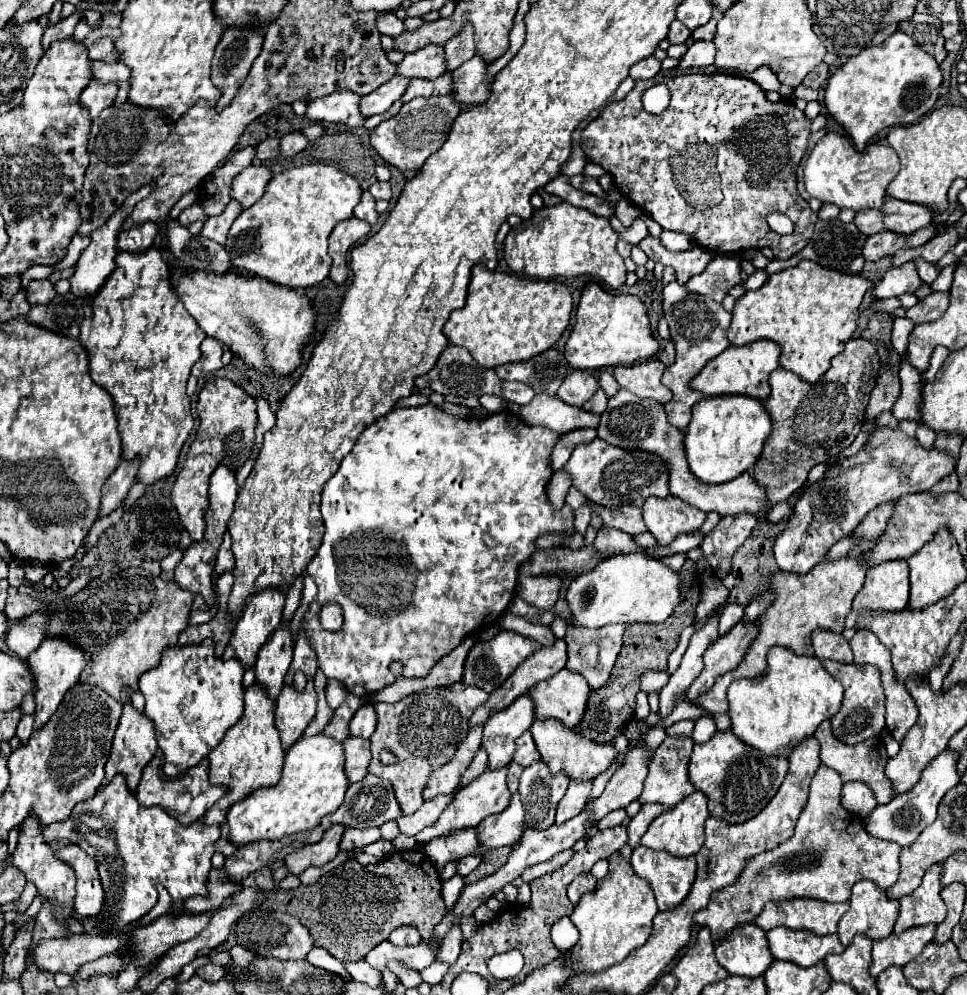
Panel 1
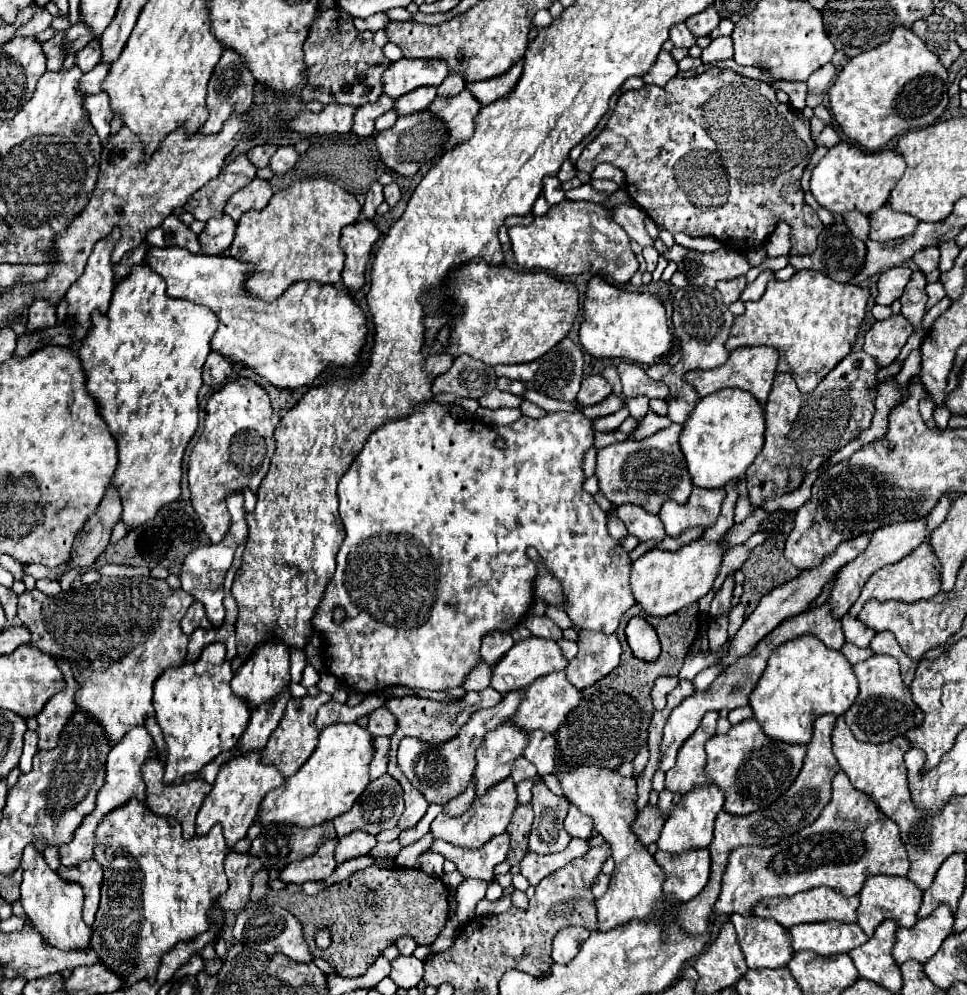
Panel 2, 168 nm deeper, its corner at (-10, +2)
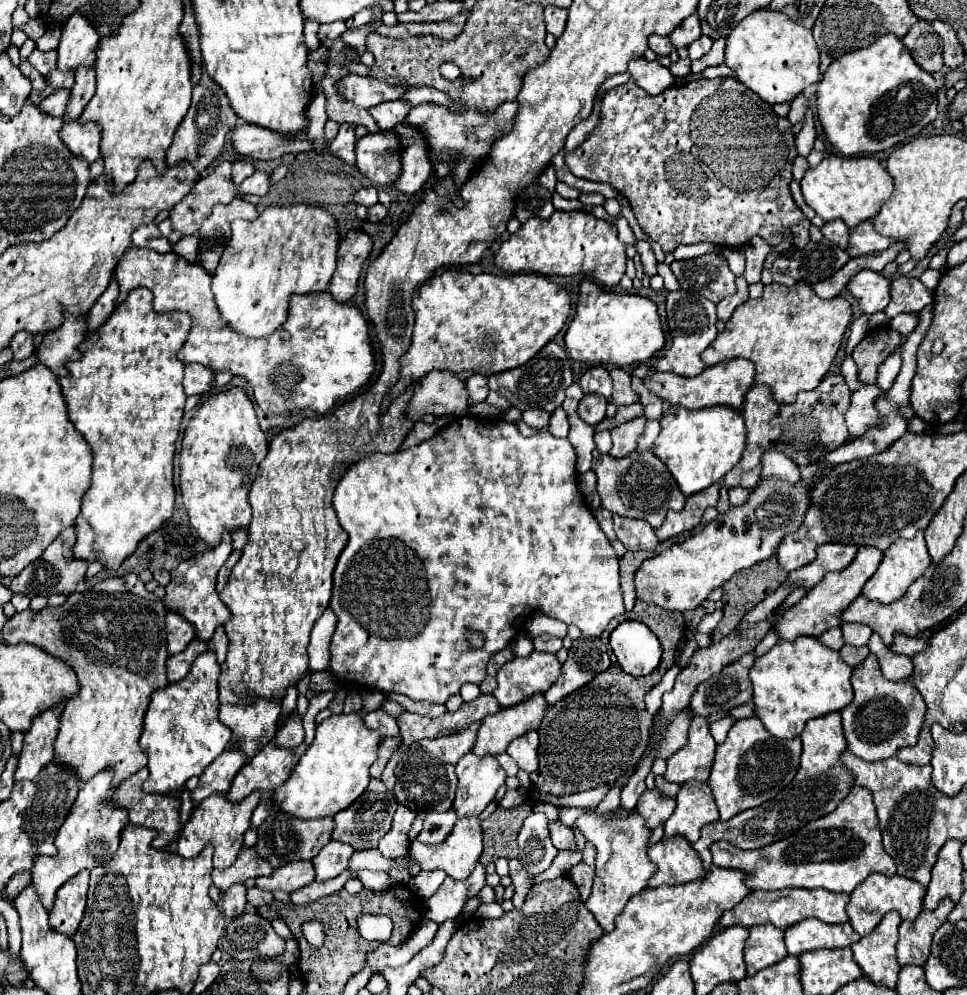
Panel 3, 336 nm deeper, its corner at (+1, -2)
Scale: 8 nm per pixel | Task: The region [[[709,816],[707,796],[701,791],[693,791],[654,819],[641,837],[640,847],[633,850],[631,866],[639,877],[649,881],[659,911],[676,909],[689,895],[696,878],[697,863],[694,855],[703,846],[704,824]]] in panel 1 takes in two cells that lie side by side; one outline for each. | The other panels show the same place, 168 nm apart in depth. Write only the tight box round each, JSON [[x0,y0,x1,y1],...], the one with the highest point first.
[[640,791,709,857],[630,845,697,911]]

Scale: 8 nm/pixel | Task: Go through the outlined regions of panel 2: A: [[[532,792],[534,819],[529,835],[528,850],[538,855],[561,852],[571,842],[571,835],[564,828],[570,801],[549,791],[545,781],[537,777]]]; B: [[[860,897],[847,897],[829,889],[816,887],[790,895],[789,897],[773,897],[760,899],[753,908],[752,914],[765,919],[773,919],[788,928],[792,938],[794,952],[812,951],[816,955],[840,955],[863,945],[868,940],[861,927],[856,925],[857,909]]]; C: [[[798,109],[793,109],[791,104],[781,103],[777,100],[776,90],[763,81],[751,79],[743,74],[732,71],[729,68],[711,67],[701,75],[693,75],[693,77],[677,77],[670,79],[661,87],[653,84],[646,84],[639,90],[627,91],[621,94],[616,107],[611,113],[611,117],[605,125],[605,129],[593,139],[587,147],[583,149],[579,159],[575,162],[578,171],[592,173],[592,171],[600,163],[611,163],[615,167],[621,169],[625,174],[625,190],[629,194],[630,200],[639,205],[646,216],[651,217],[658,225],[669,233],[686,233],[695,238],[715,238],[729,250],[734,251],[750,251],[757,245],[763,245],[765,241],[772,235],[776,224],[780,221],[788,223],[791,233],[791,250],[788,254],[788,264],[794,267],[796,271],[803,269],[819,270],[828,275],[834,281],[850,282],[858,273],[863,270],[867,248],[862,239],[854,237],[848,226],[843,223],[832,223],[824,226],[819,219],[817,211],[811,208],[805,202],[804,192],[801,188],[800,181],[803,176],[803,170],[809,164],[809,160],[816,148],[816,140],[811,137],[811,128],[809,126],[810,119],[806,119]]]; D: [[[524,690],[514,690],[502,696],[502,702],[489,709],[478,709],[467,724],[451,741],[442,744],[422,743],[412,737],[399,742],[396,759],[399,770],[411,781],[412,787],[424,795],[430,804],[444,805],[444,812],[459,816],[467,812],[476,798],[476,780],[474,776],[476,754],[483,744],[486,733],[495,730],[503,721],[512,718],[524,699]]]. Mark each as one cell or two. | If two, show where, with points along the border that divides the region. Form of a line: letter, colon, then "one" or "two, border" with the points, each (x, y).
A: one
B: two, border (855, 923), (825, 920), (794, 924), (788, 928)
C: two, border (824, 226), (817, 238), (817, 246), (811, 253), (788, 256)
D: two, border (473, 775), (466, 787), (445, 805)

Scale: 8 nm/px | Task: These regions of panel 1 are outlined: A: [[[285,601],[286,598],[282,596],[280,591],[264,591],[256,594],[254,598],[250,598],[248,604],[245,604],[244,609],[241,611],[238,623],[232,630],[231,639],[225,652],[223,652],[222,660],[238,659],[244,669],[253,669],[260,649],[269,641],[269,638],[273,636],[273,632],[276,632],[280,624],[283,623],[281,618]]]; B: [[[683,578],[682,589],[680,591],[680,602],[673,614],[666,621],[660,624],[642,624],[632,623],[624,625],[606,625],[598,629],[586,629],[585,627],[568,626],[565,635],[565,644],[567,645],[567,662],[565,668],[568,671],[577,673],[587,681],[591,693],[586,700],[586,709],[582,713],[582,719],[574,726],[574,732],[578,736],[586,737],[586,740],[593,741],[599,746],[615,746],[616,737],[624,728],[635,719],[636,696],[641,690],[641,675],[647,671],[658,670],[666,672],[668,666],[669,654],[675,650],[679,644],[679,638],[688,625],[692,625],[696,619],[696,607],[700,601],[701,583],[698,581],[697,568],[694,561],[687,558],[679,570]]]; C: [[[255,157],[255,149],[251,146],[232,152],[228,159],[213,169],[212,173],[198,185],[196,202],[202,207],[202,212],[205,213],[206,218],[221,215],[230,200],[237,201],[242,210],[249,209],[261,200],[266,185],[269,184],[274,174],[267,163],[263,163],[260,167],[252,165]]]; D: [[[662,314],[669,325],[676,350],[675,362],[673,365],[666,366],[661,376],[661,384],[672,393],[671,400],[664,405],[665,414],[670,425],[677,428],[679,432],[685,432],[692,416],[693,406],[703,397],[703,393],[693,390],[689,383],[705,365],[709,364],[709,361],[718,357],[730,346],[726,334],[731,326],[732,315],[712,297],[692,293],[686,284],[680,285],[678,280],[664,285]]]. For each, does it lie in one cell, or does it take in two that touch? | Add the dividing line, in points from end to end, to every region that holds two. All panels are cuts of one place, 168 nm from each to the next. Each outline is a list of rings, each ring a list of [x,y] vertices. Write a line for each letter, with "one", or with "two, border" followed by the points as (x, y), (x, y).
A: one
B: two, border (625, 626), (622, 634), (622, 644), (608, 678), (600, 687), (592, 690)
C: two, border (251, 163), (232, 179), (229, 190), (230, 199)
D: one

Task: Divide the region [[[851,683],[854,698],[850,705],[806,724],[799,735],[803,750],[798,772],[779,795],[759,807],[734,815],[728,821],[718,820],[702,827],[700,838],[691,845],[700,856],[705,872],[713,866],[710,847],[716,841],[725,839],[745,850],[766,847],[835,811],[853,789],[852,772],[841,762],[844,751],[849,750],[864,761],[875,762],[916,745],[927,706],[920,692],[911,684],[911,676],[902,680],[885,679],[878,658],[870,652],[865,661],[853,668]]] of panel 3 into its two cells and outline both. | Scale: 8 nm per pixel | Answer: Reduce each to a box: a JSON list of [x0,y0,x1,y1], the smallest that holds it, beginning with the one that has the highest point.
[[839,652,927,762],[691,711,853,872]]

